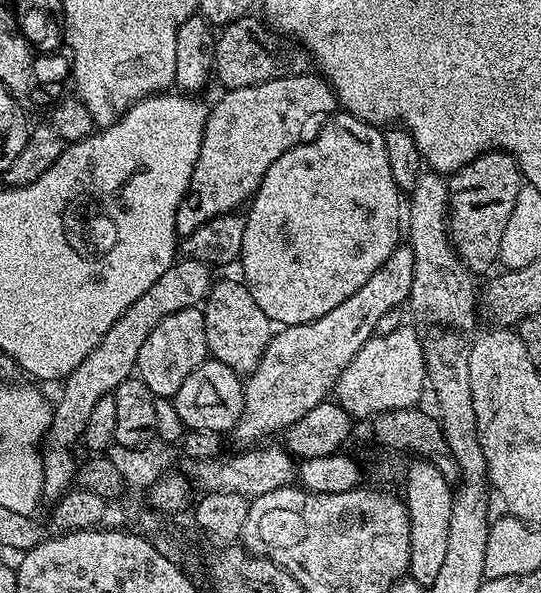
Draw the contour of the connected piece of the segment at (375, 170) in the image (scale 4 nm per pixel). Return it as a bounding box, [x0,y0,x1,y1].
[240,111,404,327]

